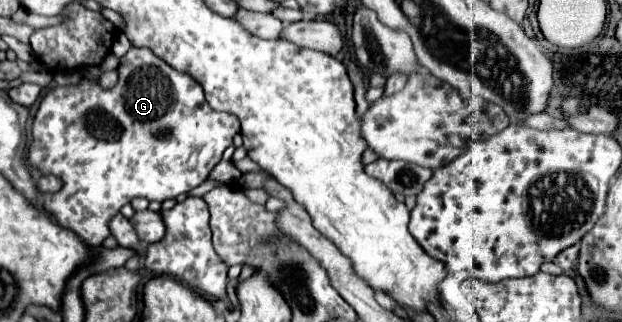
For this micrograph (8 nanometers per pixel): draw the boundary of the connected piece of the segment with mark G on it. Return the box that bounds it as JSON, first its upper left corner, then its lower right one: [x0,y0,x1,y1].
[28,47,238,247]

